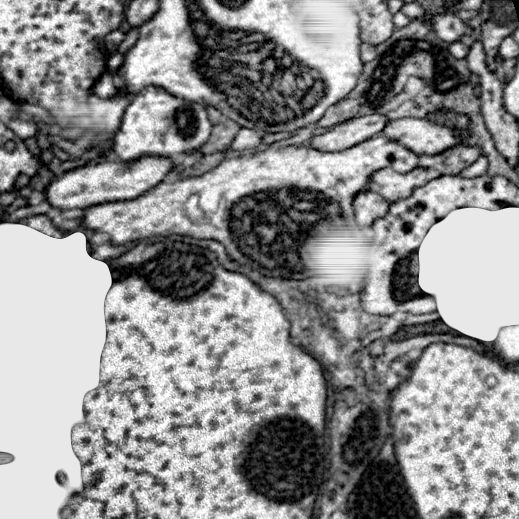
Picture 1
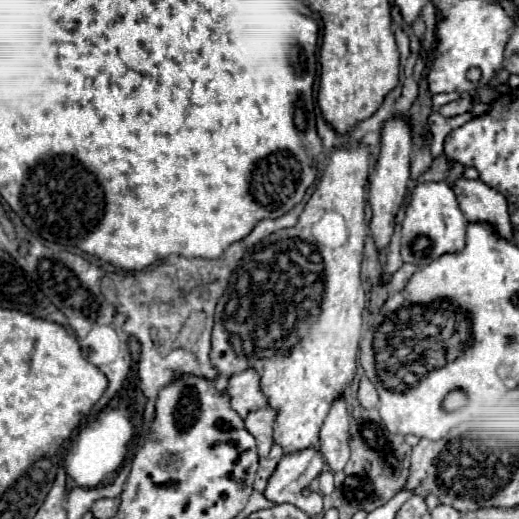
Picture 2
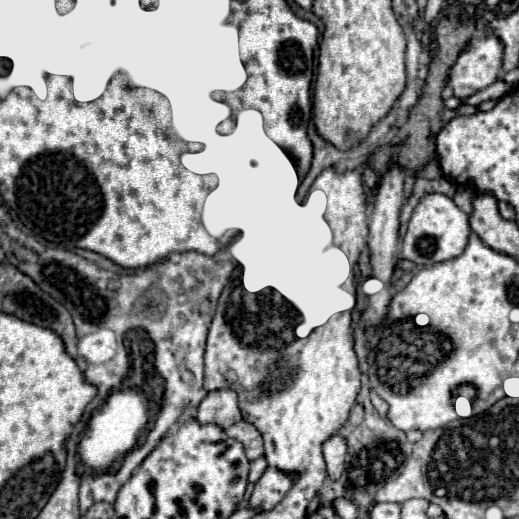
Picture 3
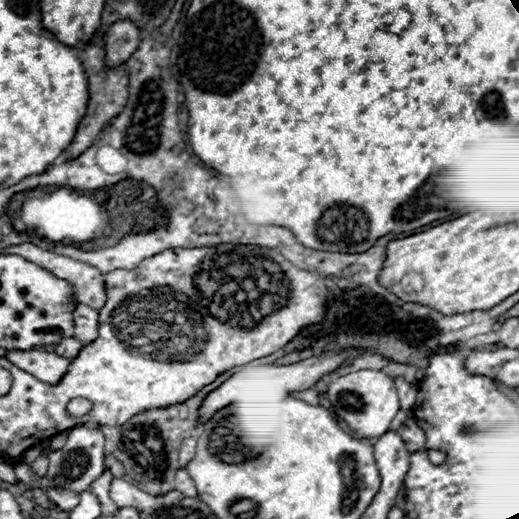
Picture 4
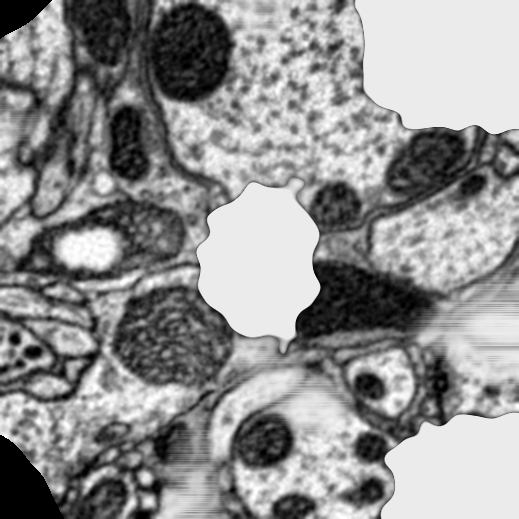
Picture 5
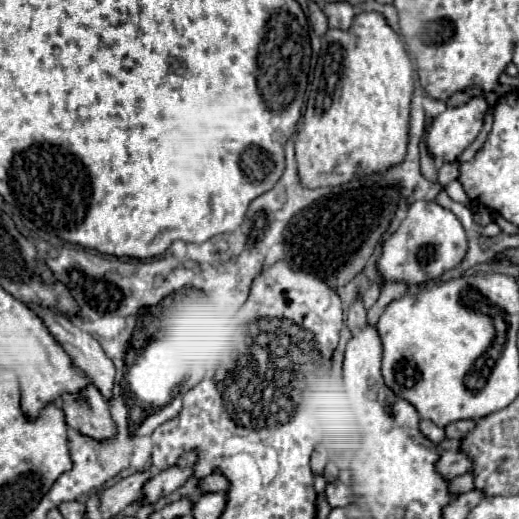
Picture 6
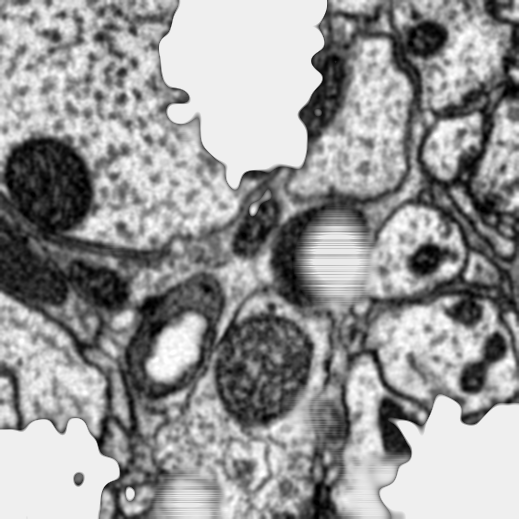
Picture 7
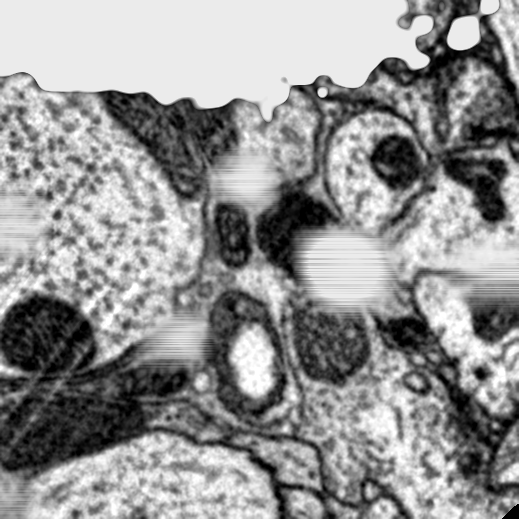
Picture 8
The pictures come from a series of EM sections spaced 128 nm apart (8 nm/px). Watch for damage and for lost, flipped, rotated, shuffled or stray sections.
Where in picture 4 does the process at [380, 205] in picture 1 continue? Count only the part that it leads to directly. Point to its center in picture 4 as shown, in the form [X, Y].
[86, 281]

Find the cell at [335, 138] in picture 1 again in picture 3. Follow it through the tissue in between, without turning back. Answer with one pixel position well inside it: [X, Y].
[335, 449]

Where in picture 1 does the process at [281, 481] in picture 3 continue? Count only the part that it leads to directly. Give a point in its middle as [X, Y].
[418, 134]

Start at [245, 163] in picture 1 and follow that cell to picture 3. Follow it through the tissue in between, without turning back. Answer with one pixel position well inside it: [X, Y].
[281, 337]

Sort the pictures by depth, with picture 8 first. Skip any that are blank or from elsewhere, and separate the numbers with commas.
8, 7, 6, 5, 4, 3, 2, 1

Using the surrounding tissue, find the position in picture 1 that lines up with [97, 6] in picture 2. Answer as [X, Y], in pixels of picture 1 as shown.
[93, 510]

